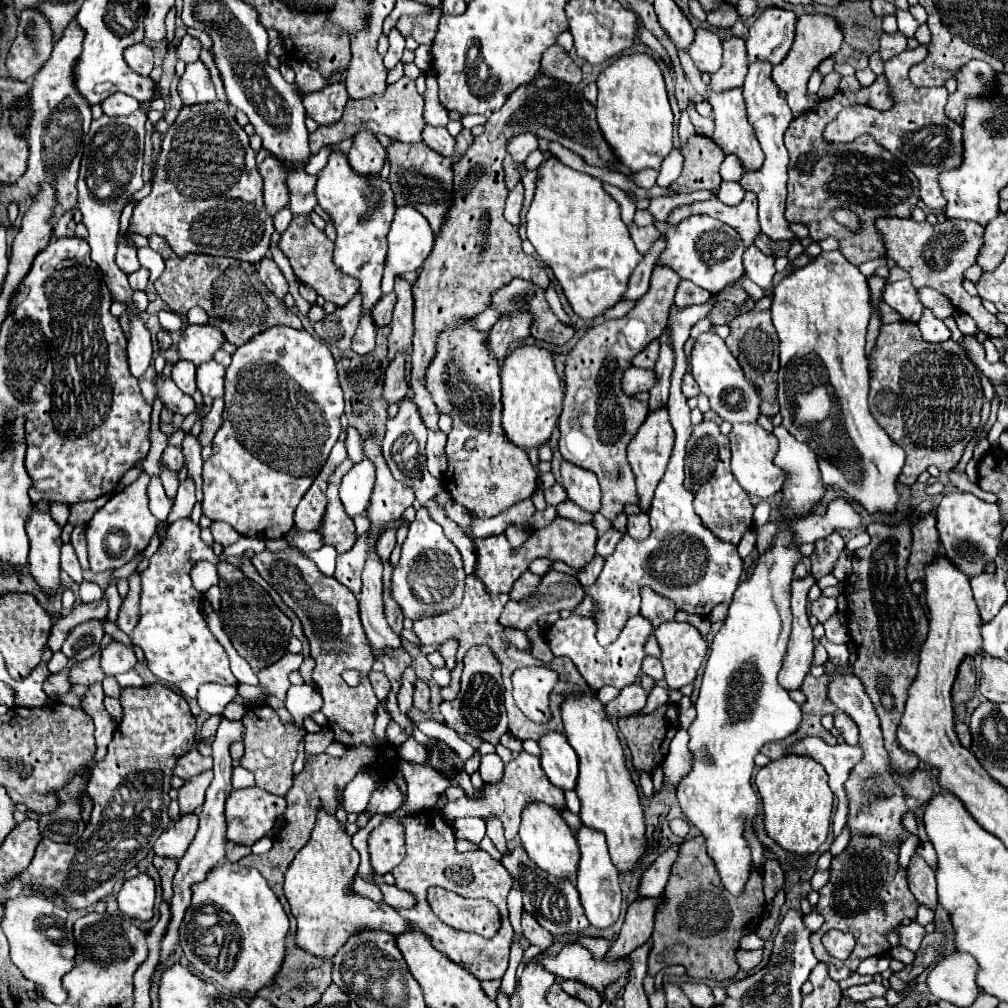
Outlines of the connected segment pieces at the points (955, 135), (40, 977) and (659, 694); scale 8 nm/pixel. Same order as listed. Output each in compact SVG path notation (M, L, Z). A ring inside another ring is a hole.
M919 46L915 50L905 50L899 56L887 60L885 76L889 80L895 104L887 112L867 110L865 106L857 108L857 104L851 104L843 108L831 124L827 124L823 140L841 144L853 142L863 134L873 136L883 148L887 148L919 178L921 200L933 214L939 214L947 208L947 200L939 186L939 174L947 168L953 170L963 162L963 128L961 124L945 116L941 104L941 88L915 88L907 80L907 70L917 62L923 62L927 56L929 56L927 46Z
M21 894L17 898L7 898L3 902L3 922L1 928L9 940L11 948L11 962L21 970L21 974L27 980L33 980L41 992L47 994L47 998L53 1004L61 1004L67 1000L67 992L63 992L61 976L73 968L73 956L75 956L75 942L73 942L73 922L69 918L69 912L65 908L59 908L55 902L47 900L39 894Z
M656 686L651 691L651 694L649 694L645 708L643 708L641 712L637 712L637 714L632 714L631 716L650 714L651 712L655 711L659 706L668 703L668 699L669 692L664 688Z

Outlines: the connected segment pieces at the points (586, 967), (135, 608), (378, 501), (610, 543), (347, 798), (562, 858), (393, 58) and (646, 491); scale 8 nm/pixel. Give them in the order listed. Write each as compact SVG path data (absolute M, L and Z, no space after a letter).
M577 942L567 944L557 958L543 958L543 966L561 978L577 978L585 984L595 986L595 990L603 992L603 988L615 982L619 976L625 976L629 970L629 960L605 962L593 960L591 954L581 948Z
M133 572L127 580L129 580L129 592L127 592L127 598L121 604L121 610L119 610L119 616L117 616L117 626L125 634L131 634L137 620L139 620L139 594L141 594L139 572Z
M371 434L363 442L363 450L365 450L367 458L373 460L375 466L377 466L377 484L375 484L367 514L369 514L369 520L371 520L371 528L379 528L381 524L385 524L389 520L401 518L403 510L413 504L415 494L411 492L411 488L407 488L405 484L399 484L391 476L383 456L377 450L375 434Z
M611 528L605 536L601 536L601 538L597 540L597 546L595 546L595 548L597 548L597 552L595 552L595 554L597 554L597 556L601 556L601 558L607 558L607 556L615 550L615 546L617 546L617 542L619 542L619 540L621 540L621 534L619 534L617 530L613 530L613 528Z
M365 768L351 780L351 784L347 784L345 788L345 794L343 794L343 808L347 814L355 812L355 814L361 814L367 804L369 804L369 798L371 798L371 792L377 790L379 786L379 780L375 780L375 776L371 776L371 772L367 772Z
M531 802L523 808L519 838L523 848L539 868L547 870L553 876L563 876L563 878L569 878L575 874L575 864L579 862L579 846L575 844L575 834L561 818L561 814L549 804Z
M393 28L391 34L389 34L389 50L387 50L387 54L383 58L387 70L391 70L399 62L403 50L405 50L405 38L399 32L395 32L395 28Z
M667 406L663 408L657 408L653 410L647 420L643 422L643 426L639 428L639 432L635 434L635 438L631 440L629 448L627 448L627 460L633 468L633 474L637 476L637 492L639 492L639 506L641 510L647 510L649 504L651 504L651 498L653 498L653 492L667 468L667 462L669 462L669 456L671 456L671 448L673 448L673 442L675 442L675 430L669 422L669 410Z

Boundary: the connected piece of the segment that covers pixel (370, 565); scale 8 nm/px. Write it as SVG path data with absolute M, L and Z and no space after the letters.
M375 552L369 554L363 570L363 588L359 598L359 614L361 624L367 634L367 640L375 646L391 646L399 648L401 638L391 632L385 616L383 616L383 566L375 560Z

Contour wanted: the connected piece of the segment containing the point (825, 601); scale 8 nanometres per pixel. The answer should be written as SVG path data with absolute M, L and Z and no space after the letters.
M821 596L819 600L815 600L815 602L811 604L811 614L813 614L821 624L825 624L825 620L829 620L835 612L837 612L837 600L835 600L835 598L825 598L825 596Z

